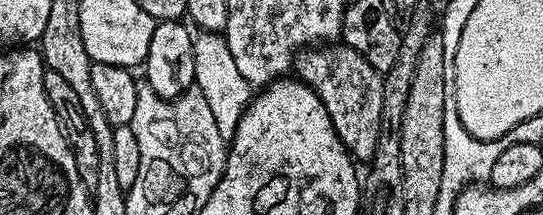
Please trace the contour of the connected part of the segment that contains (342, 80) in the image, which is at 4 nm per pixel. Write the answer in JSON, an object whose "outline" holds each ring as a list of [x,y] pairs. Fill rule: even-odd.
{"outline":[[[316,45],[296,52],[294,71],[326,105],[326,113],[353,160],[370,161],[380,137],[384,76],[362,53],[343,45]]]}

